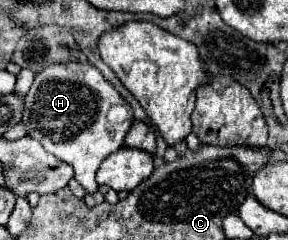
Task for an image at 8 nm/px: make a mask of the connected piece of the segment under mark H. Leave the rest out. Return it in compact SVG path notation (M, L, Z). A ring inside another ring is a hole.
M52 64L34 76L34 84L24 98L22 124L26 126L28 136L74 166L74 178L90 194L98 190L94 180L98 166L108 154L124 146L132 122L132 106L92 64Z

